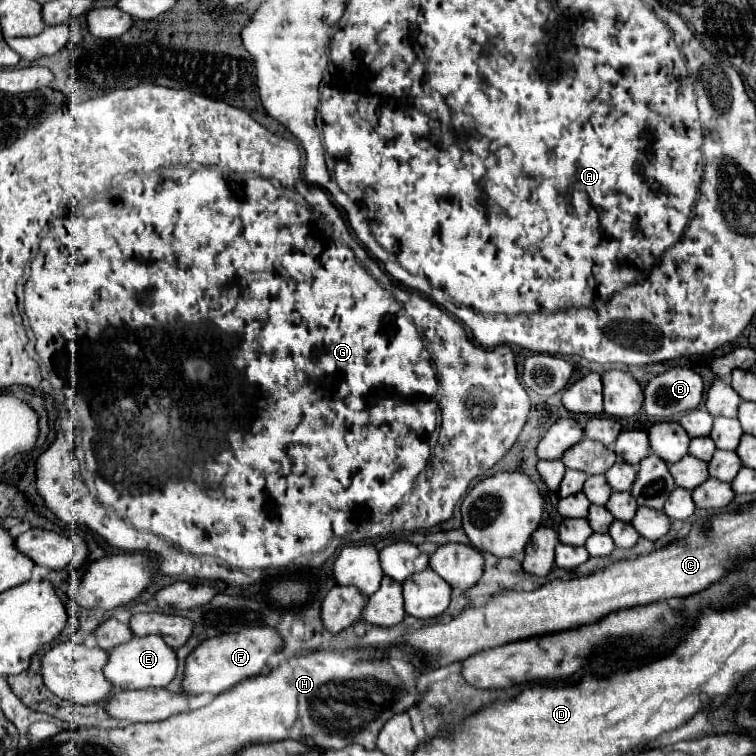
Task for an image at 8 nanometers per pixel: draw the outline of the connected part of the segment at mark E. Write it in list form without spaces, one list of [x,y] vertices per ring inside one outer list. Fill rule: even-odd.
[[[147,635],[147,637],[133,637],[129,643],[123,643],[115,647],[115,651],[109,653],[109,661],[103,669],[107,679],[121,689],[147,689],[147,687],[165,687],[173,681],[177,675],[177,655],[175,651],[159,637],[159,635]]]

